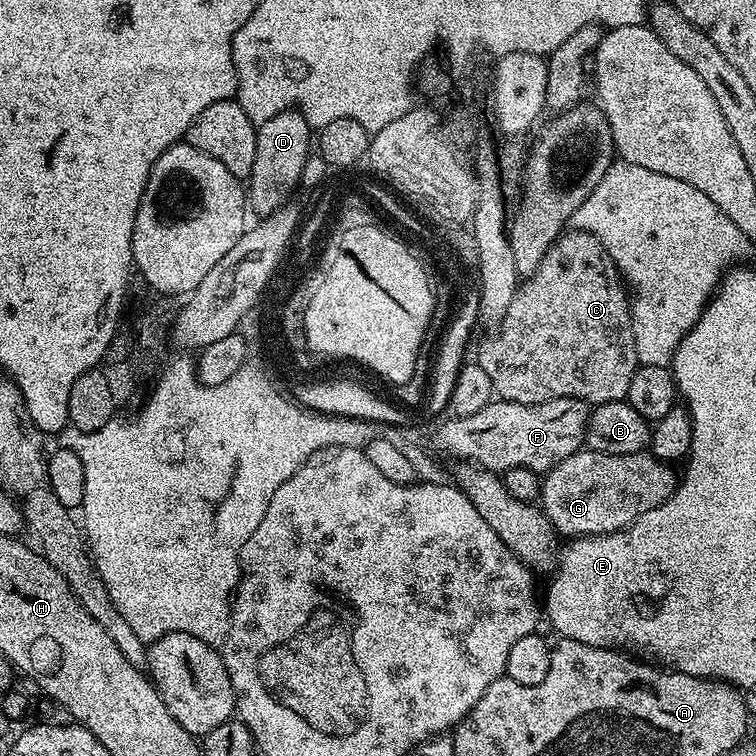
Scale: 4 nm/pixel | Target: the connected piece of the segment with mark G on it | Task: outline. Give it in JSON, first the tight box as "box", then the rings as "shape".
{"box":[539,450,678,537],"shape":[[[581,450],[570,454],[570,458],[558,462],[558,466],[546,473],[540,486],[539,503],[561,537],[605,536],[634,523],[638,517],[646,514],[646,510],[654,510],[654,506],[670,498],[678,483],[677,469],[675,472],[672,468],[675,467],[671,463],[657,460],[647,451],[638,454],[602,454]]]}

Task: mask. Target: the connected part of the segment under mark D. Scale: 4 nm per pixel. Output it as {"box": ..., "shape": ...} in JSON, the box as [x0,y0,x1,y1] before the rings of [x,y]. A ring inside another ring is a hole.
{"box":[246,110,314,218],"shape":[[[298,110],[274,114],[274,118],[258,125],[254,142],[254,164],[246,181],[246,204],[251,211],[253,208],[257,212],[257,217],[265,218],[289,203],[291,196],[288,195],[296,187],[301,187],[302,170],[313,148],[314,129]]]}

